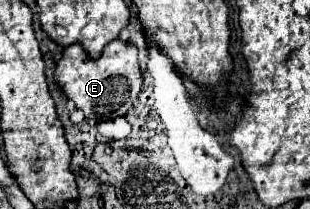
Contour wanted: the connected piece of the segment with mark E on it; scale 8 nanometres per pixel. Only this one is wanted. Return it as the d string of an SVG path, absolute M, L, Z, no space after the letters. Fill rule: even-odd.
M119 39L111 41L99 59L91 59L81 45L69 45L63 51L55 67L55 83L63 91L63 95L75 103L77 109L83 111L85 119L91 123L115 119L127 115L129 107L137 99L143 77L137 61L137 47L131 43L121 43ZM119 93L119 95L115 95ZM117 101L117 105L115 105Z

